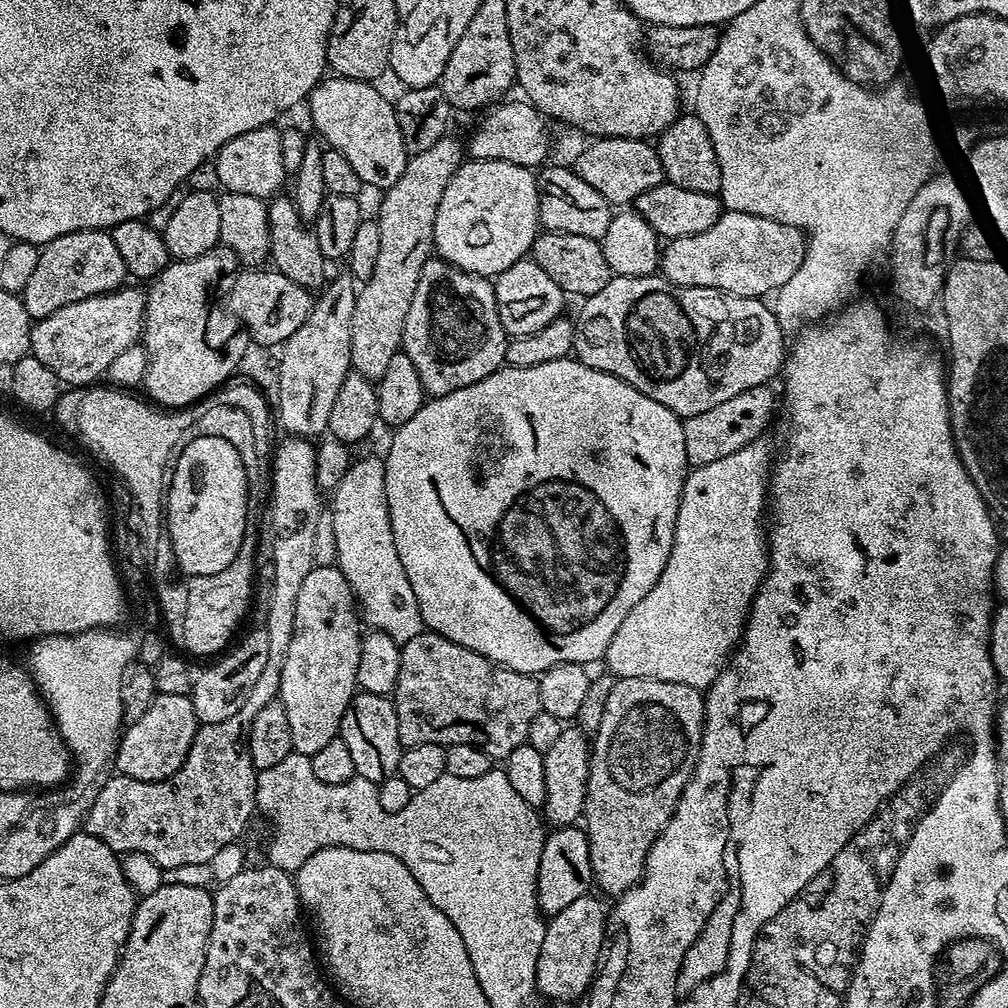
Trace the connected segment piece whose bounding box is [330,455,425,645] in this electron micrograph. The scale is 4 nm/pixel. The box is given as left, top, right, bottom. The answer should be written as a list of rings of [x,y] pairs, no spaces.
[[[379,455],[364,456],[361,460],[353,459],[348,465],[342,482],[338,482],[331,496],[330,519],[336,547],[335,567],[340,569],[340,573],[352,587],[352,594],[362,613],[363,623],[369,629],[384,632],[395,644],[405,644],[410,638],[425,631],[425,626],[422,614],[418,610],[418,598],[414,598],[414,590],[410,590],[410,578],[406,578],[406,570],[402,570],[402,562],[394,546],[390,510],[386,502],[386,474],[383,459]]]

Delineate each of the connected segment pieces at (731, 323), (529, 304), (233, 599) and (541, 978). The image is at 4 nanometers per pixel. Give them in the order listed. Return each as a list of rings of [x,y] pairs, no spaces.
[[[656,274],[613,275],[598,294],[581,303],[584,305],[580,313],[574,316],[572,352],[586,366],[634,386],[634,390],[654,398],[654,402],[662,402],[676,416],[701,414],[742,391],[768,384],[775,372],[777,375],[778,361],[786,350],[786,336],[774,312],[764,303],[760,298],[730,296],[714,288],[671,288],[667,280]]]
[[[531,258],[514,262],[514,266],[497,274],[492,293],[496,299],[496,314],[500,325],[512,338],[529,336],[542,330],[542,326],[548,326],[561,319],[563,312],[560,311],[564,308],[564,300],[566,301],[566,294],[554,282],[554,278],[550,278],[550,274],[546,274],[546,270],[542,270],[542,266],[538,266]]]
[[[240,548],[238,554],[234,554],[234,562],[230,562],[226,570],[218,570],[218,574],[209,574],[205,579],[195,580],[195,583],[188,587],[188,619],[183,627],[185,643],[182,648],[189,657],[212,658],[223,653],[233,643],[234,637],[241,631],[240,623],[252,604],[252,582],[257,576],[258,560],[248,560],[248,572],[244,572],[244,552]]]
[[[589,894],[558,910],[544,925],[542,950],[538,950],[536,992],[548,1000],[576,1000],[585,995],[596,978],[606,944],[606,908]]]

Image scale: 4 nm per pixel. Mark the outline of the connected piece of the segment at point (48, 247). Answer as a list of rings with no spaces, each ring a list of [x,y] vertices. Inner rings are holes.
[[[99,228],[78,230],[62,234],[62,238],[54,238],[40,248],[38,266],[30,282],[26,282],[22,299],[29,317],[37,321],[54,314],[54,310],[62,310],[62,306],[70,306],[70,302],[115,292],[128,279],[126,262],[122,262],[122,254],[118,254],[118,246],[114,246],[111,231]]]

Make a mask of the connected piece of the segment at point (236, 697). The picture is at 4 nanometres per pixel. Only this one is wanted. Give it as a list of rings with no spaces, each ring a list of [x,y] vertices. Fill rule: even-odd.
[[[256,626],[253,632],[246,632],[223,655],[213,659],[209,663],[213,663],[209,668],[195,673],[191,698],[194,714],[200,724],[223,722],[225,718],[238,714],[238,710],[242,710],[242,702],[246,702],[246,694],[250,694],[250,686],[258,682],[262,669],[266,666],[266,653],[268,652],[266,634],[260,626]]]

